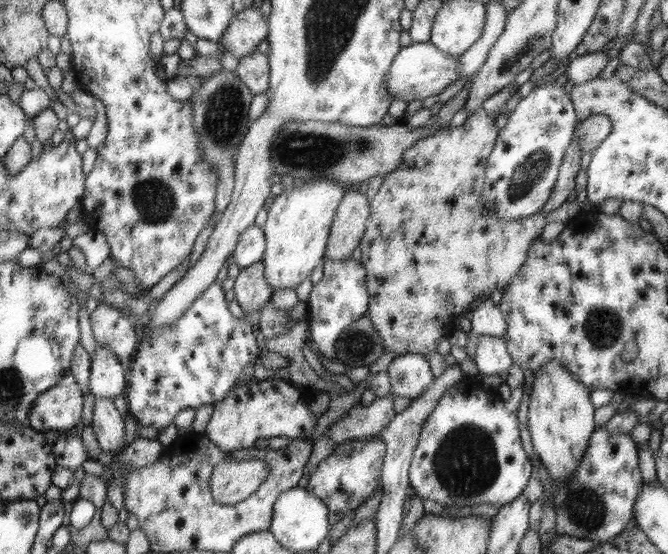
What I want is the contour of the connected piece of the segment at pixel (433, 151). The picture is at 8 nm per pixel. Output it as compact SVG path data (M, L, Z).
M482 108L468 117L464 124L460 126L450 126L446 129L440 129L428 137L422 137L405 152L401 166L385 176L376 196L369 200L369 208L371 209L369 224L366 227L365 236L361 240L362 259L360 261L365 266L368 274L368 291L370 294L368 319L372 321L373 327L380 335L385 352L390 352L394 357L410 352L422 356L426 356L429 352L436 352L438 340L448 332L452 320L464 316L466 310L472 306L472 302L476 302L478 294L488 294L488 292L492 292L496 288L498 290L500 288L504 289L518 276L522 265L525 264L526 256L533 245L533 241L540 237L544 226L547 224L545 215L540 212L528 218L502 222L491 210L485 210L481 206L481 192L484 190L485 172L488 170L489 156L497 144L497 139L500 138L498 134L500 128L494 124L494 119L490 113L487 113Z

